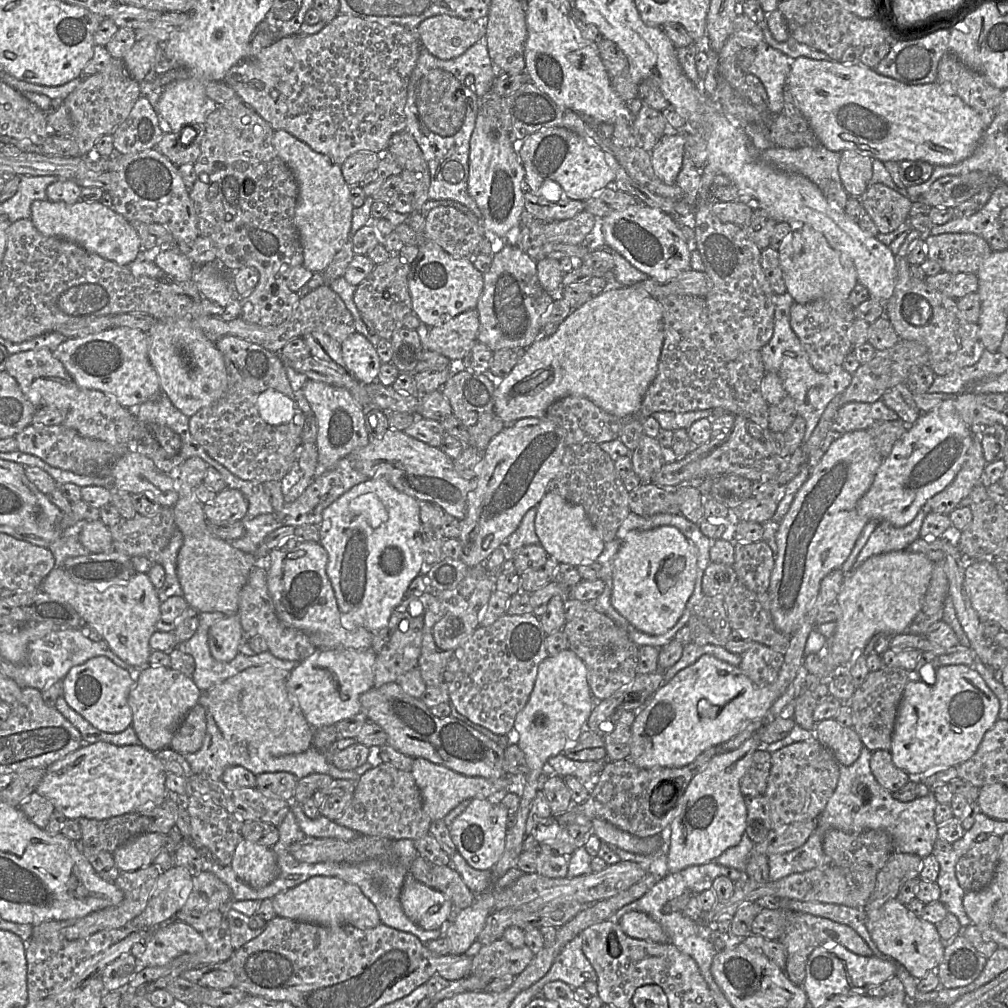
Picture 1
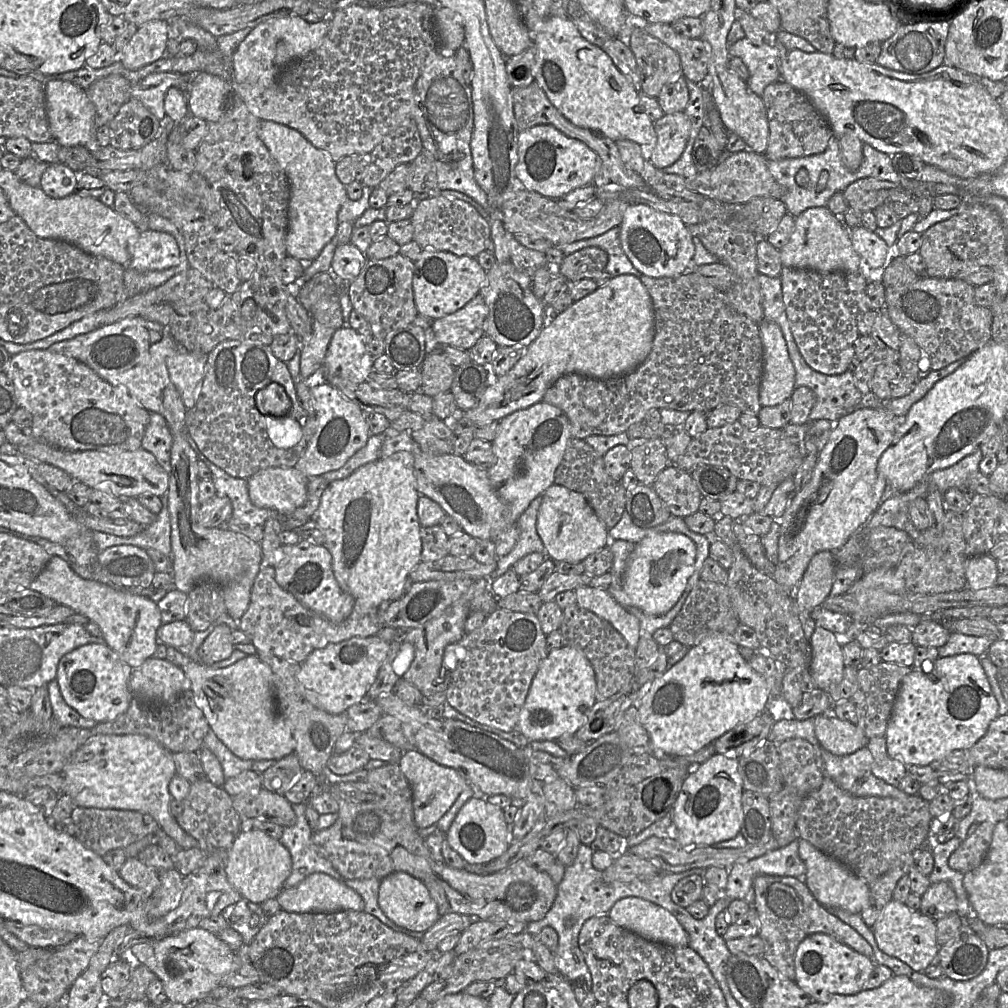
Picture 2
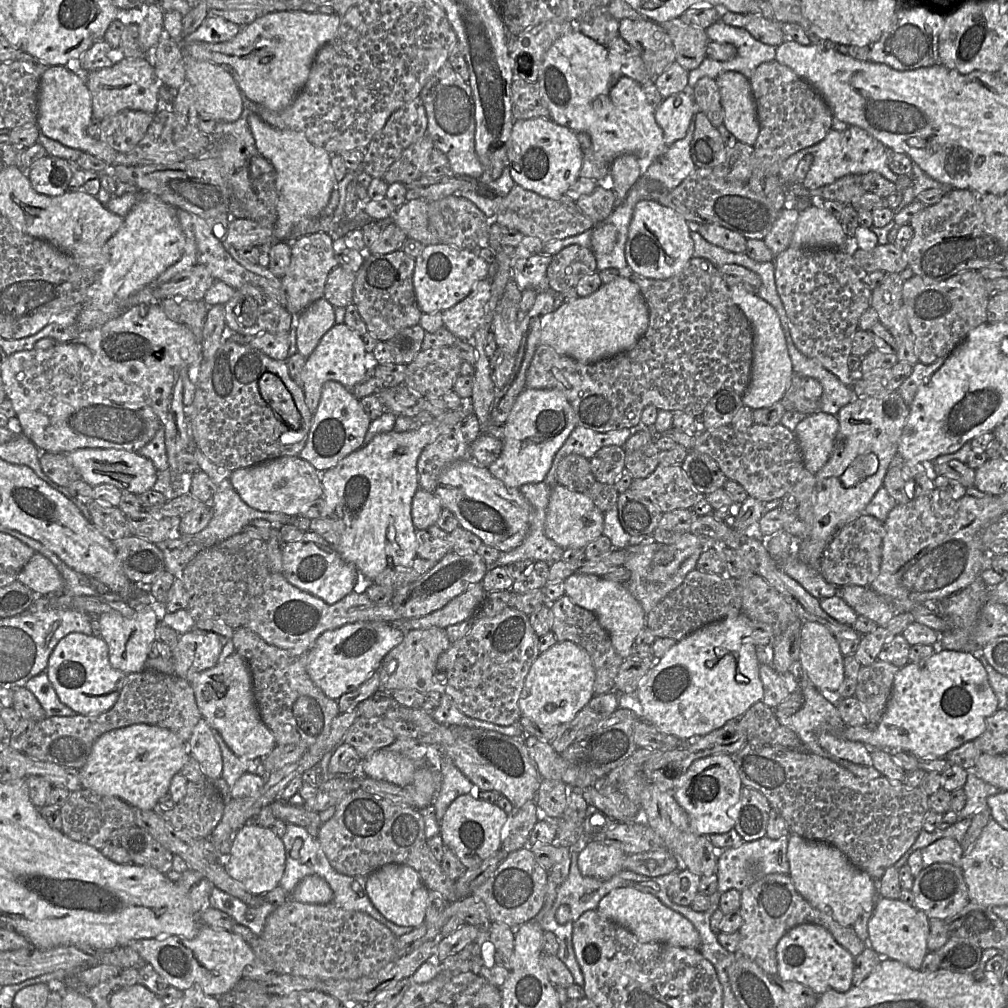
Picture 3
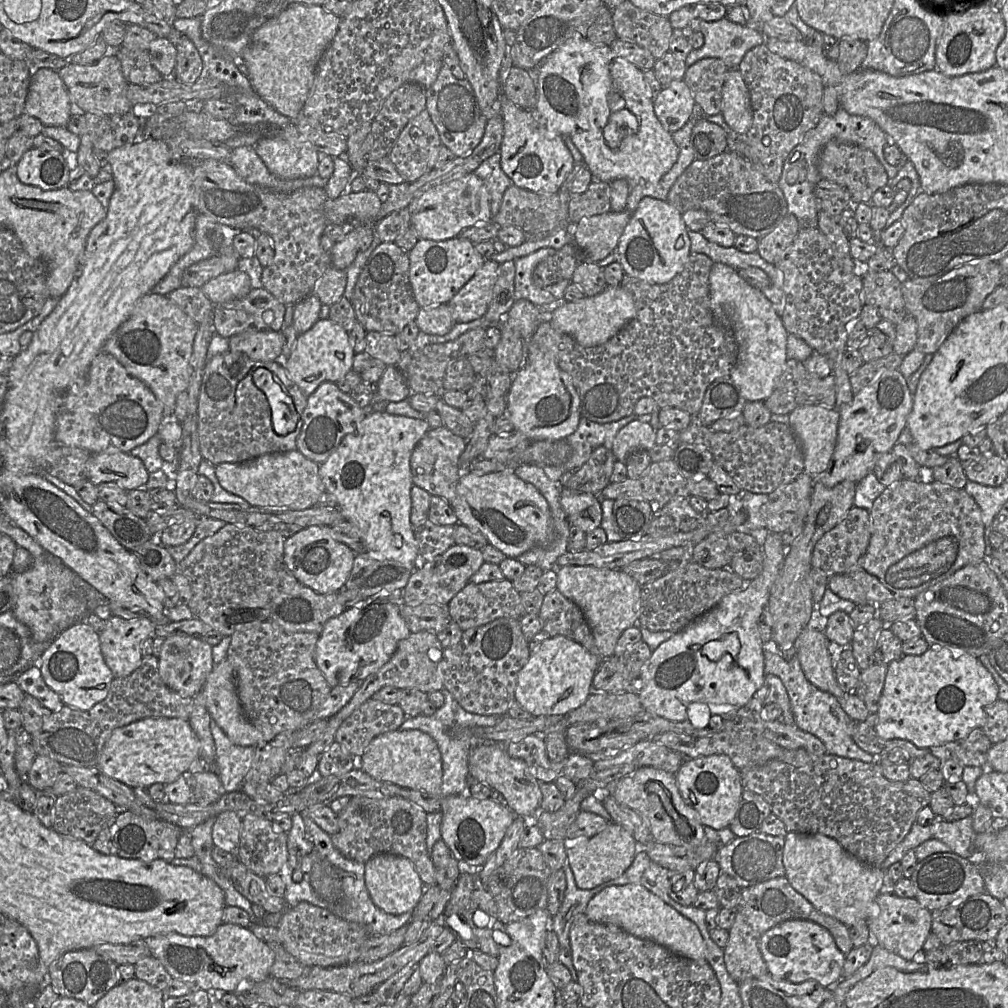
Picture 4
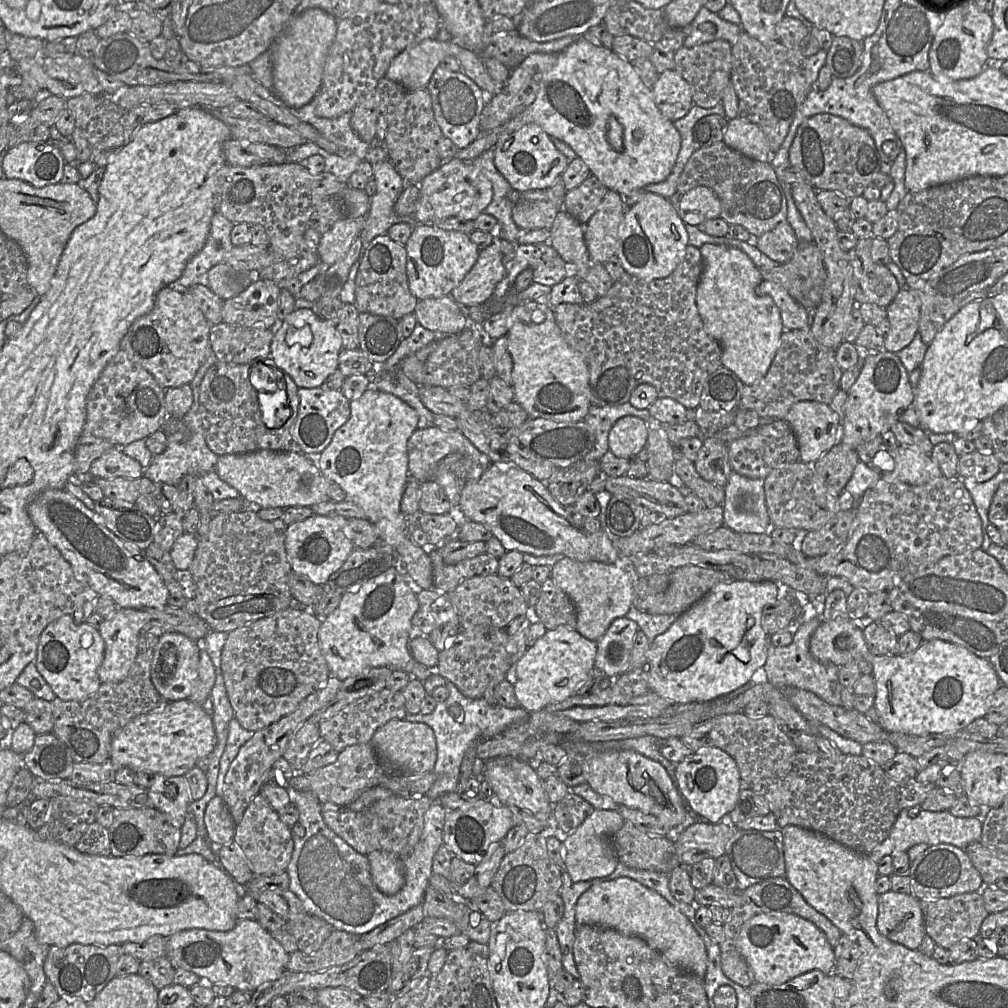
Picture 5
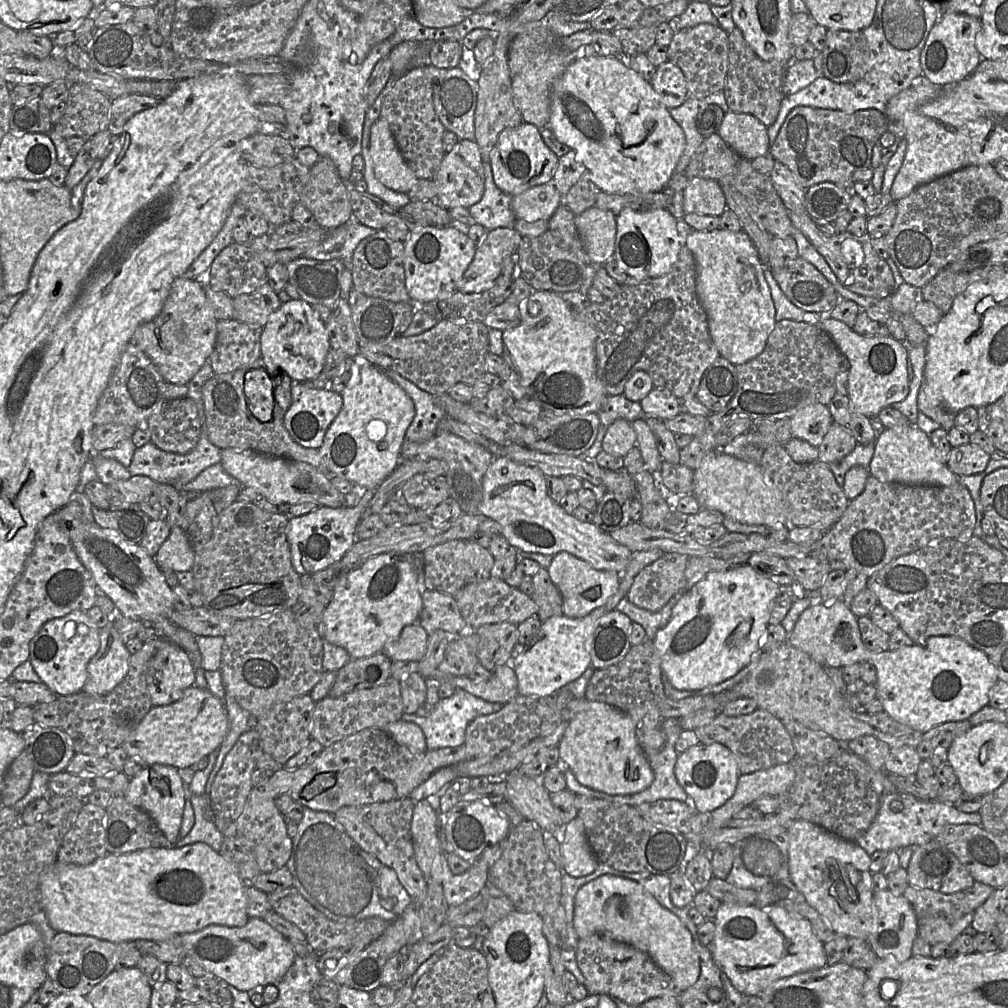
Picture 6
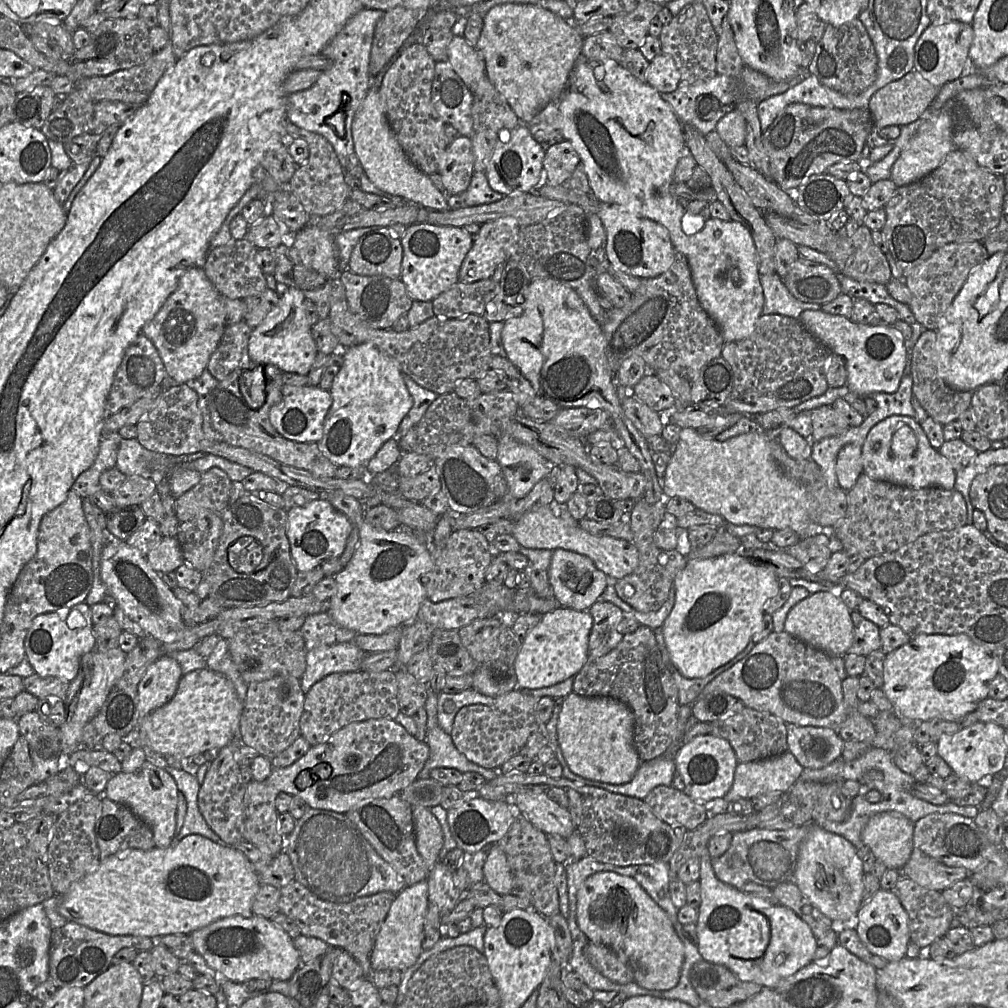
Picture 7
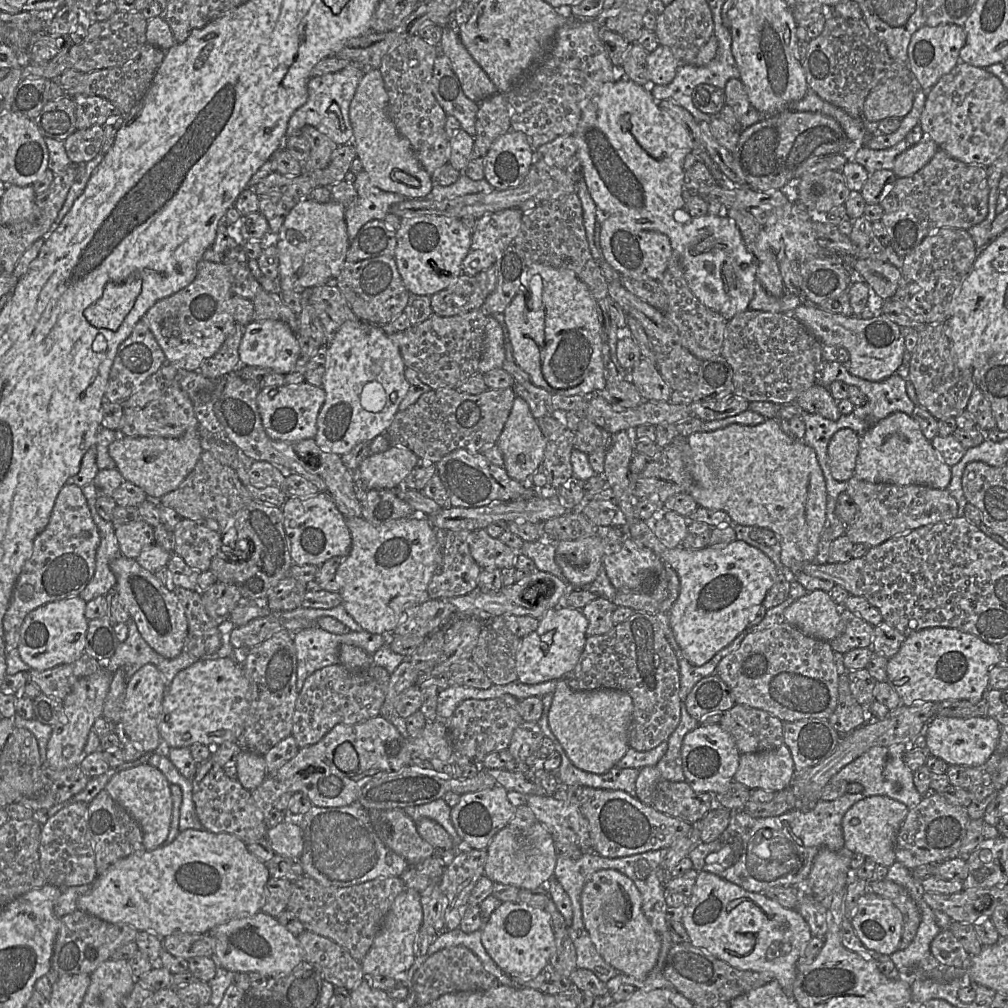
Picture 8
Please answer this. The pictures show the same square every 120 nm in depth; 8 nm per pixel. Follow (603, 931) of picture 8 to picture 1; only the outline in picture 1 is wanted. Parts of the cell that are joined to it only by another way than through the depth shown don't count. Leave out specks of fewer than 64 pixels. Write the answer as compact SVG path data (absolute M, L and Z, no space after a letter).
M627 912L620 918L619 924L622 930L632 938L656 943L669 942L668 934L662 926L644 912Z

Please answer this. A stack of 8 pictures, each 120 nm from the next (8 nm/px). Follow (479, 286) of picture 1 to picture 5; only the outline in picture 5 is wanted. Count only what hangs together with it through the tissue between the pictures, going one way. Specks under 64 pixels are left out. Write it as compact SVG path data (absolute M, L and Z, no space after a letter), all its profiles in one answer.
M418 223L413 226L405 248L409 289L418 300L451 296L475 265L480 252L468 234Z

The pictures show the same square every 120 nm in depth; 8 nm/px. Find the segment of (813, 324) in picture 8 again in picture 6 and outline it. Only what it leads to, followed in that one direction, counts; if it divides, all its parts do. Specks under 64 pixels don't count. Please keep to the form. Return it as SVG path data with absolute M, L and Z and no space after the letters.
M824 317L819 326L831 337L841 354L847 357L850 363L848 397L856 413L866 417L876 417L882 409L892 407L907 397L908 350L903 342L891 336L861 336L845 323L831 317Z

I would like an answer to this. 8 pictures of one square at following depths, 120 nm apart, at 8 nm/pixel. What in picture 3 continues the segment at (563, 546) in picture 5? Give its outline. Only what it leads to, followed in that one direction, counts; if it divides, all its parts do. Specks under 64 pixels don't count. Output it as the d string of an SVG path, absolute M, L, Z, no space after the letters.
M468 457L443 470L434 494L440 499L443 508L455 515L461 527L500 552L509 552L518 547L528 533L531 505L520 489L507 487L486 467L476 464Z

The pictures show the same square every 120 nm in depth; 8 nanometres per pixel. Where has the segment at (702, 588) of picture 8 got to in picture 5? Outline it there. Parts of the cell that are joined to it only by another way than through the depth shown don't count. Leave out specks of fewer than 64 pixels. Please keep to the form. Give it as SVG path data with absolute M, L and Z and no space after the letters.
M735 580L715 585L650 644L644 663L650 690L671 704L683 705L714 701L747 684L765 665L769 636L762 628L762 613L766 606L777 601L778 594L777 584L769 580Z

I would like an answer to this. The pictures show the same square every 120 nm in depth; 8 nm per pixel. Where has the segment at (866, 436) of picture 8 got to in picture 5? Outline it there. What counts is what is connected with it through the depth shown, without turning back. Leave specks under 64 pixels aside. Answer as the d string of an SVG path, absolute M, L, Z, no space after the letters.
M903 446L888 447L886 452L893 458L894 468L881 472L883 480L923 485L943 476L939 465L930 455Z

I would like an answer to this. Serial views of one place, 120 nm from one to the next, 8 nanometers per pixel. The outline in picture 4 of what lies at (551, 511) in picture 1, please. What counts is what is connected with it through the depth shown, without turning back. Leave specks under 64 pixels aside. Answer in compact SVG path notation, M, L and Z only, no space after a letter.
M567 488L560 490L560 503L569 523L583 532L590 532L600 527L602 507L597 495L572 491Z

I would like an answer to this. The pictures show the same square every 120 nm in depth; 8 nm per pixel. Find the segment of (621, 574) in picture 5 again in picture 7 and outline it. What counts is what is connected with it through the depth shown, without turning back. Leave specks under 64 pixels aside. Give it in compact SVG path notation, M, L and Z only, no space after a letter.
M561 548L553 550L550 567L547 571L554 597L562 605L560 608L589 610L598 601L607 584L612 581L587 556Z

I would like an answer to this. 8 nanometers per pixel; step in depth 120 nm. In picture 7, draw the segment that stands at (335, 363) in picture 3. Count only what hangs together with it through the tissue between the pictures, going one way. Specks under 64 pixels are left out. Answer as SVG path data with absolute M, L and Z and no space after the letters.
M289 287L263 322L253 328L248 353L255 364L274 365L283 372L308 375L318 349L311 333L312 325L304 309L305 299L300 289Z

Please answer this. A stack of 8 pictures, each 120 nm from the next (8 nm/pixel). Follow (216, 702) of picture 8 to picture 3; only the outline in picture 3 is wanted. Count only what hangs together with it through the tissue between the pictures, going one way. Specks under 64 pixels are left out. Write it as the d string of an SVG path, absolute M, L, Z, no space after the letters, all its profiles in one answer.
M149 724L114 729L94 742L86 764L80 769L82 786L100 795L117 797L132 808L153 810L169 792L173 776L180 773L188 755L188 743L168 729Z

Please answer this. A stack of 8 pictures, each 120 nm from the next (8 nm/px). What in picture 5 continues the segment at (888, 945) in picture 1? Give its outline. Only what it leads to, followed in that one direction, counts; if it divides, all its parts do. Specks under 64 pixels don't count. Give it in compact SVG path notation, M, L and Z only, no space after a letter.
M892 890L878 895L876 926L888 940L917 950L926 935L920 900Z

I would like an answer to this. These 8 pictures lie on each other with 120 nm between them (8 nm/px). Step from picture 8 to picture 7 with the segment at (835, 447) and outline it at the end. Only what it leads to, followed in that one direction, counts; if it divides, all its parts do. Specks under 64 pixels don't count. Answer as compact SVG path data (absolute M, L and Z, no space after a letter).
M849 443L844 445L837 454L836 475L840 487L848 492L863 473L862 446Z

